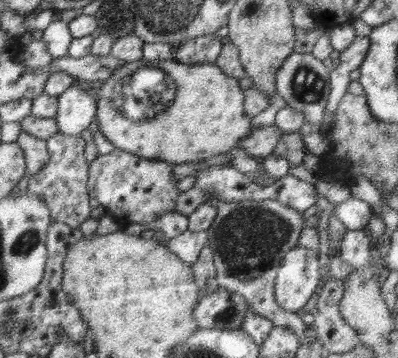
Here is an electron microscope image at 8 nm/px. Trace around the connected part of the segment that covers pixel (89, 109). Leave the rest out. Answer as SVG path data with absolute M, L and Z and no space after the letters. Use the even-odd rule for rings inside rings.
M72 85L57 97L57 128L66 135L81 134L96 117L97 101L86 90Z

